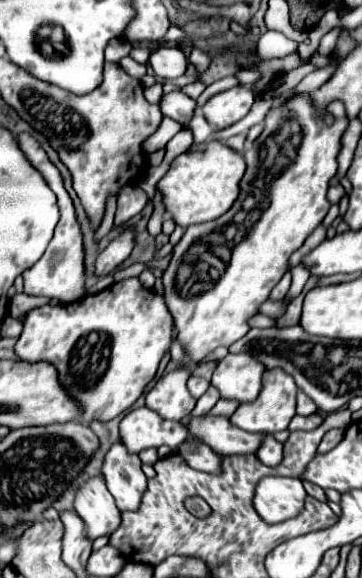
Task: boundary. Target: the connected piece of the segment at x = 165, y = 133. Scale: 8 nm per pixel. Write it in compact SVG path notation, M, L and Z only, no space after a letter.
M164 117L162 123L160 123L160 127L156 129L156 133L150 135L150 137L144 141L144 145L142 145L144 151L146 151L146 153L152 153L152 151L156 151L156 149L166 147L166 143L168 143L180 129L182 129L182 125L180 125L178 121L172 121L170 117Z

